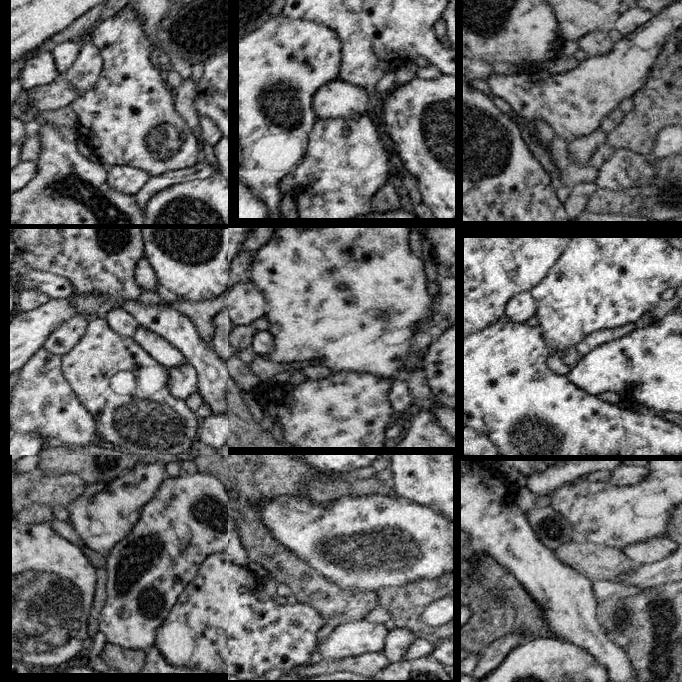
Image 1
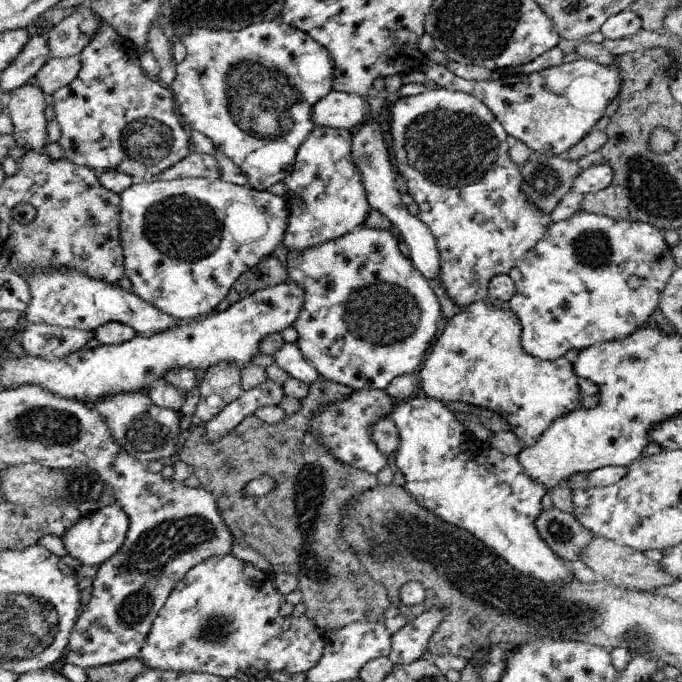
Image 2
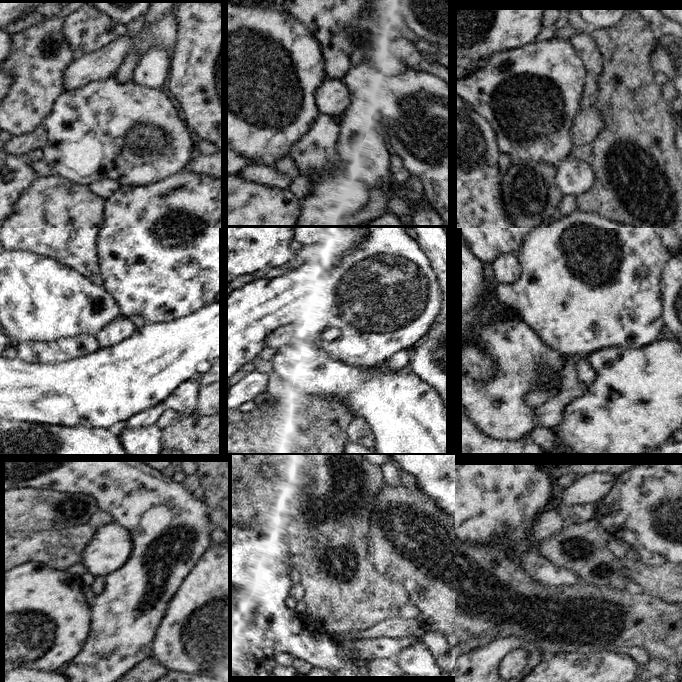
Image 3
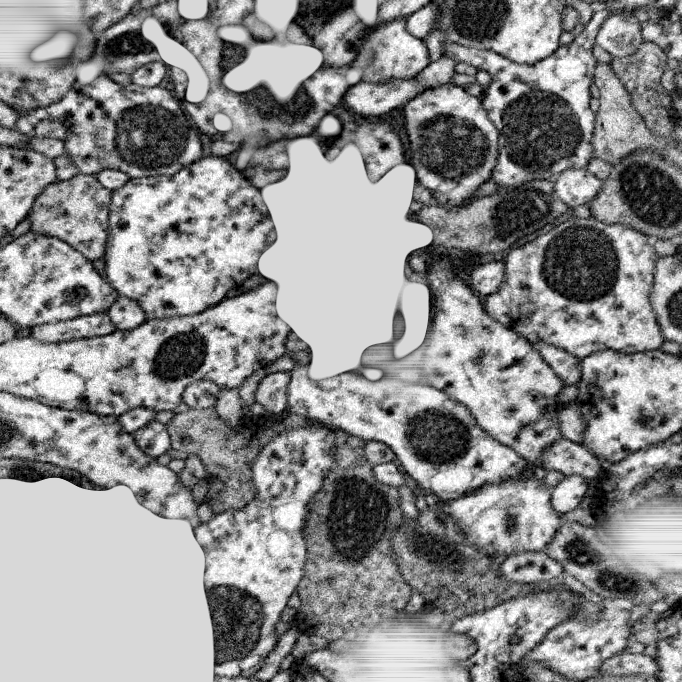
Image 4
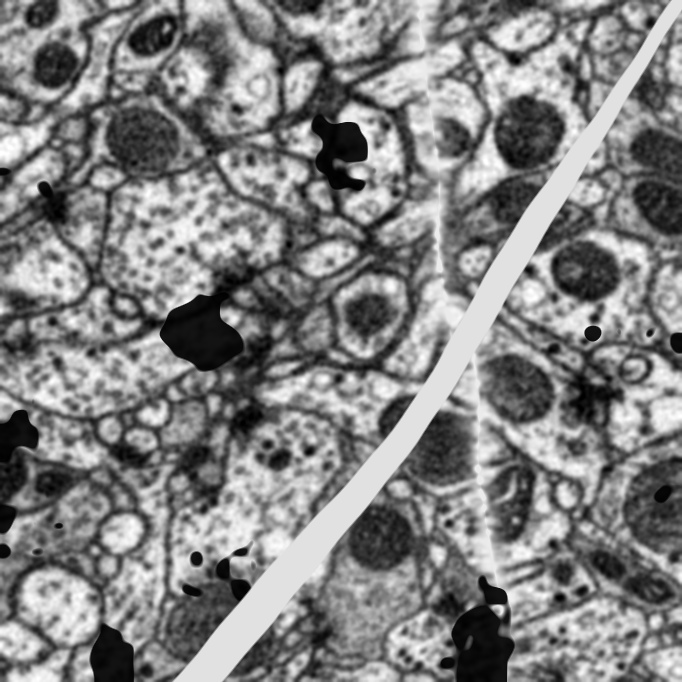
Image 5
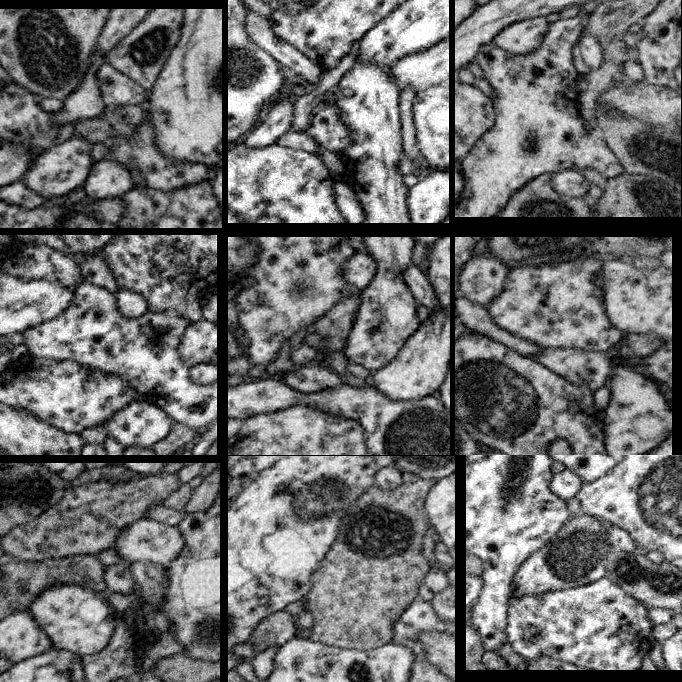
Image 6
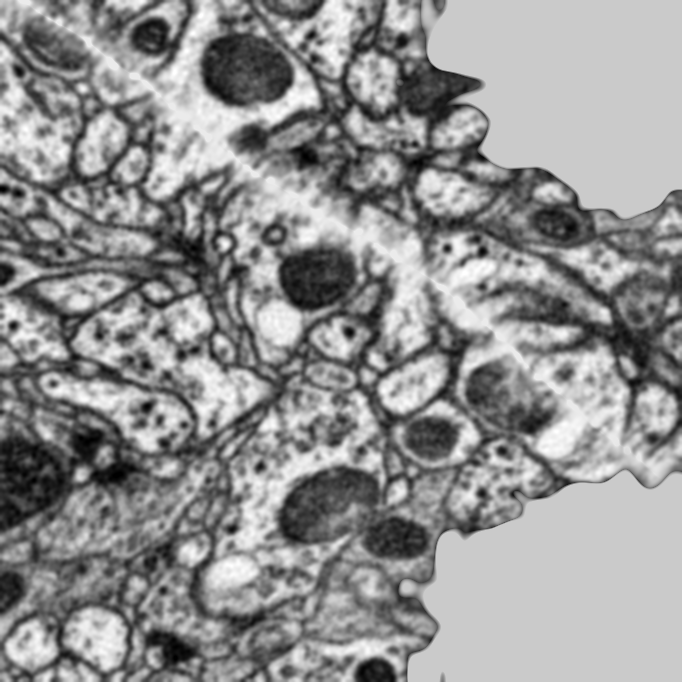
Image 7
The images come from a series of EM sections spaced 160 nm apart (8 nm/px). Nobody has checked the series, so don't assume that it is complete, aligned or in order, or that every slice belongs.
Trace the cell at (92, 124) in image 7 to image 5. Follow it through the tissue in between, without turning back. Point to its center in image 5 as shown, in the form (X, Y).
(33, 179)

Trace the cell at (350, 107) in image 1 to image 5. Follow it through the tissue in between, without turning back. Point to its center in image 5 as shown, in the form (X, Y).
(390, 89)

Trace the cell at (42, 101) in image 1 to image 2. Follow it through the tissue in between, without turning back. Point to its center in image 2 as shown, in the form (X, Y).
(57, 73)

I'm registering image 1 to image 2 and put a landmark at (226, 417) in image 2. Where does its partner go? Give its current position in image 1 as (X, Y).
(227, 417)

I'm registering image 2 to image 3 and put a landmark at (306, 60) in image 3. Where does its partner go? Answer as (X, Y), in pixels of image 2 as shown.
(318, 67)

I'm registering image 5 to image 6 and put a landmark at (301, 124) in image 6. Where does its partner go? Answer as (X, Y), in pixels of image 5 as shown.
(300, 128)

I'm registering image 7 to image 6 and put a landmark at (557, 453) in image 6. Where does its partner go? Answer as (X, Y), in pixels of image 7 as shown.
(584, 448)

